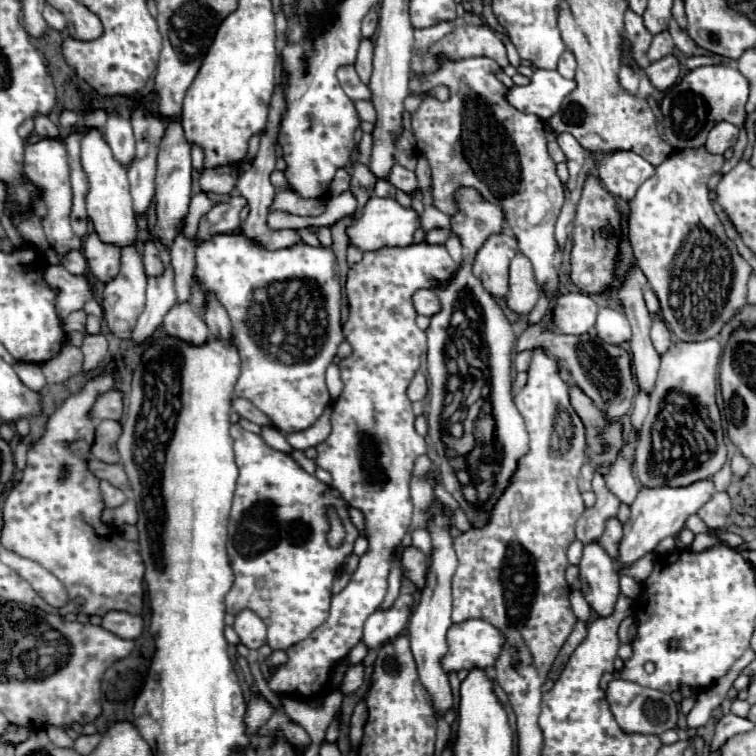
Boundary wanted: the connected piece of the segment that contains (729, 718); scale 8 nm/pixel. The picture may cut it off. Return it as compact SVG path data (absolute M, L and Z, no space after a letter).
M725 715L719 719L717 723L717 729L715 729L715 737L713 737L713 743L711 743L711 749L717 749L721 747L729 737L737 735L737 733L745 733L745 731L751 731L755 727L755 723L747 717L739 717L739 715Z

